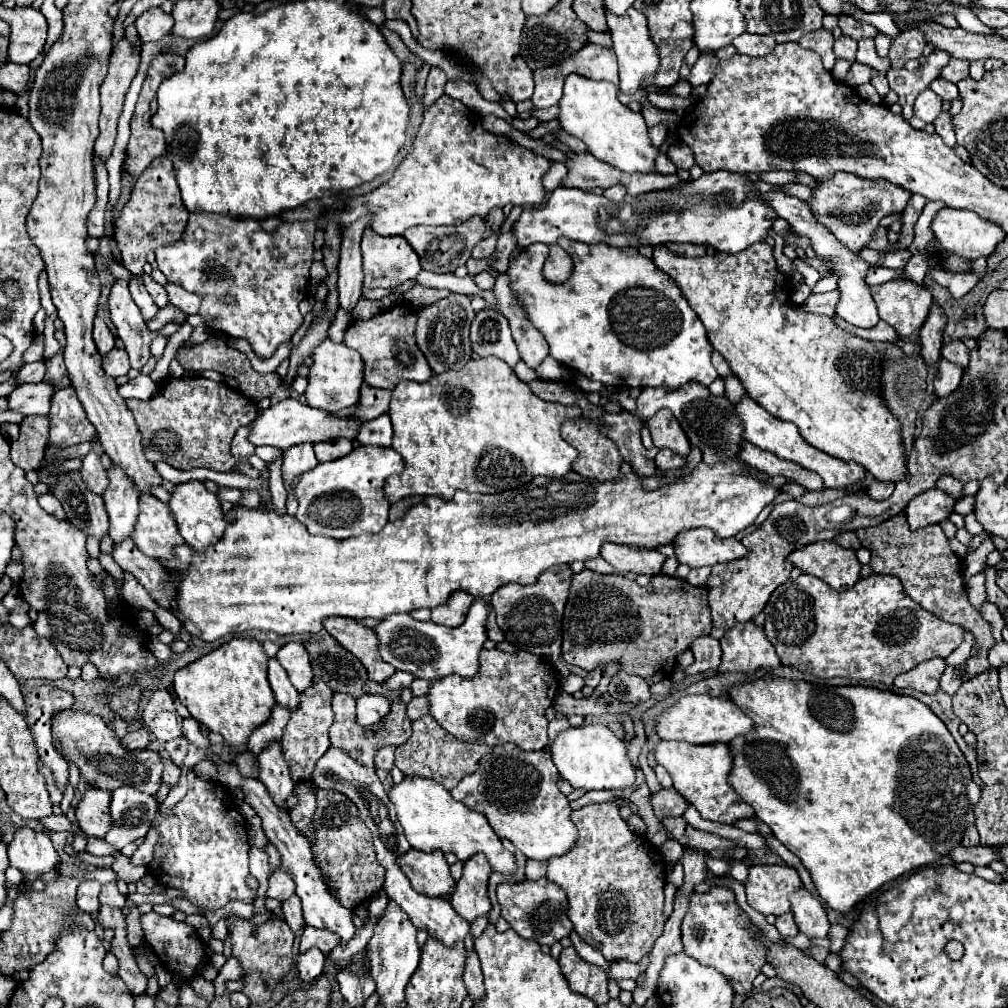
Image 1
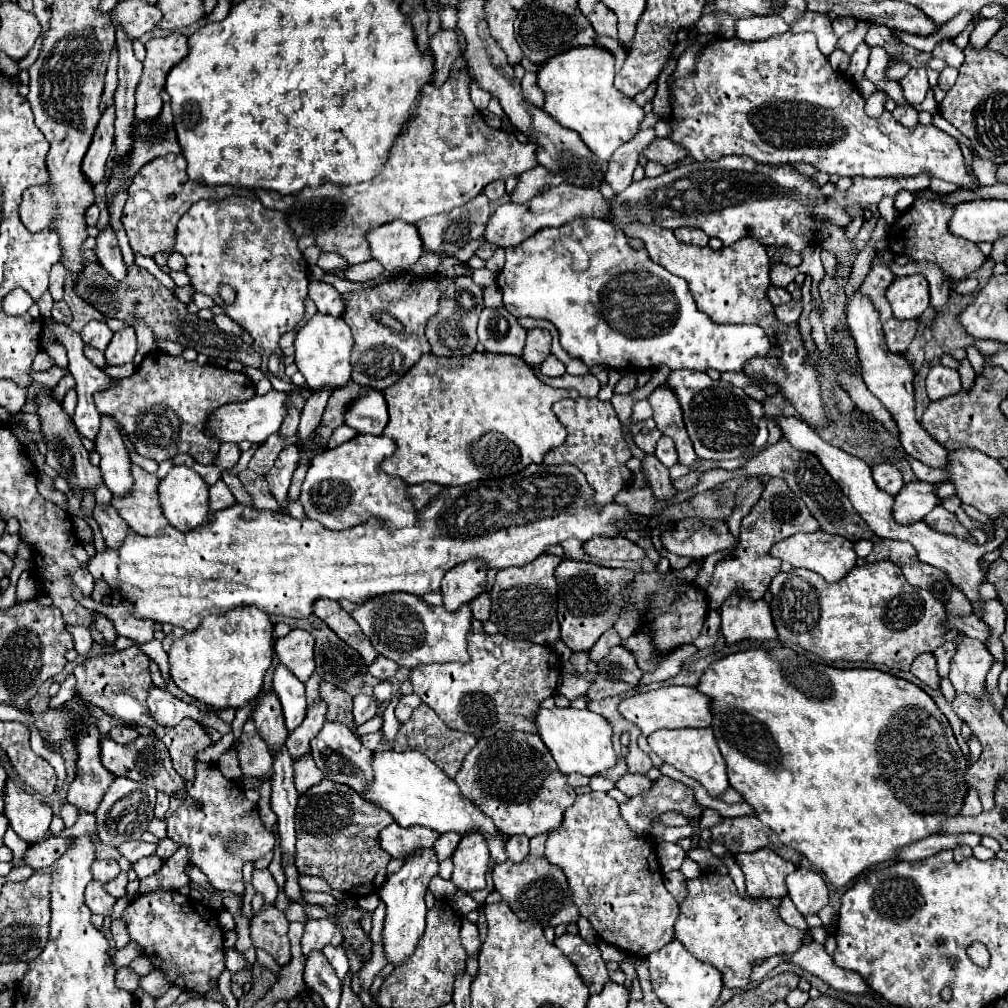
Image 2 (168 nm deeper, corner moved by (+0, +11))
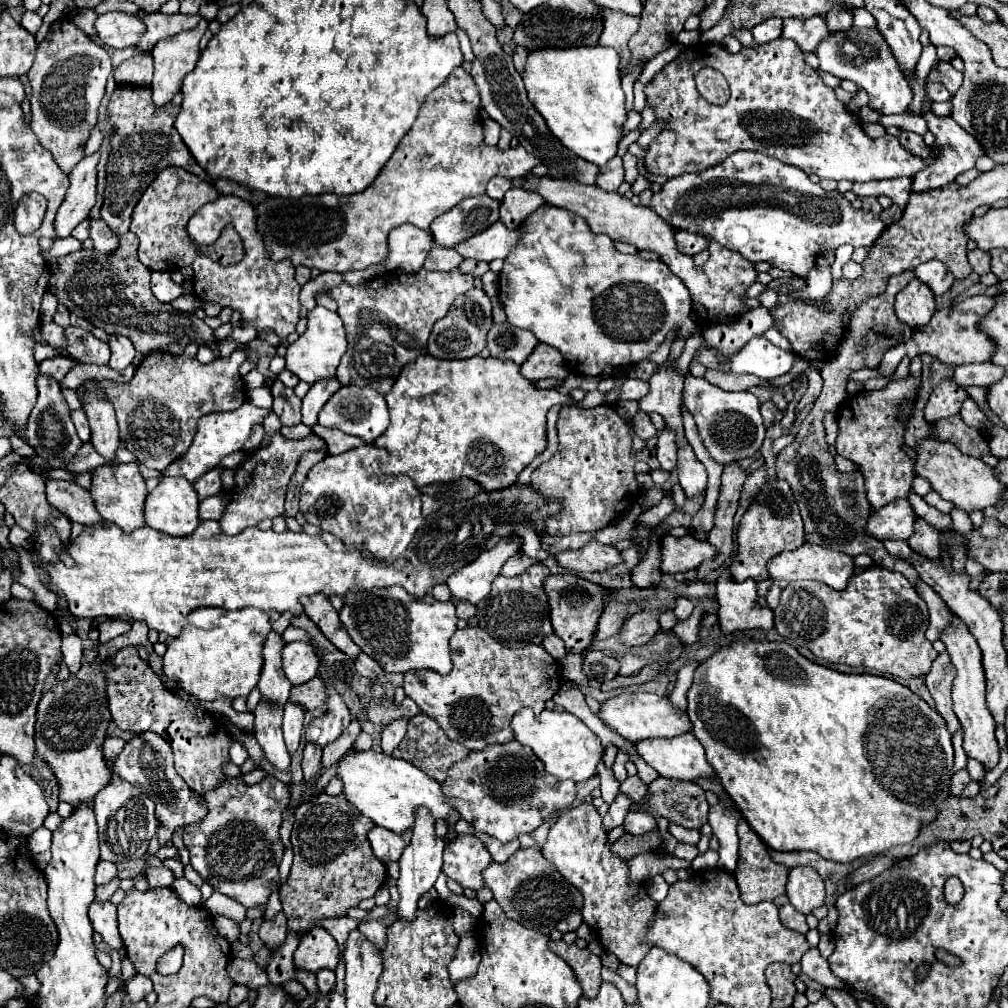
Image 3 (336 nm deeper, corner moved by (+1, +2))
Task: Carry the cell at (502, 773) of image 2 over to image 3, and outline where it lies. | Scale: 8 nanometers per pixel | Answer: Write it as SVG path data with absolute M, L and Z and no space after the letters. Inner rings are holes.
M518 741L504 745L494 743L482 751L470 751L464 761L450 767L442 791L462 819L466 819L476 831L488 833L502 843L532 833L558 811L570 807L576 799L574 781L560 781L546 773L544 763L534 751Z

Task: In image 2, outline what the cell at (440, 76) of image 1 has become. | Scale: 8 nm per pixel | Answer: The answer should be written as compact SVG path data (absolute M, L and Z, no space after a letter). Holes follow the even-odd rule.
M441 28L435 36L431 36L429 46L431 46L433 56L435 56L435 76L433 76L433 84L435 86L441 86L449 78L453 62L461 56L457 28L453 28L453 30Z

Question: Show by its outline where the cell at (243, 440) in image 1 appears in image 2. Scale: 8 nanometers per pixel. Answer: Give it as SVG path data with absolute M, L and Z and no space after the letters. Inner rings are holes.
M225 442L225 444L221 444L221 448L219 448L217 458L215 458L213 464L219 466L221 470L229 470L229 468L235 468L235 466L237 466L239 456L241 456L241 452L239 452L237 444L229 444L229 442Z

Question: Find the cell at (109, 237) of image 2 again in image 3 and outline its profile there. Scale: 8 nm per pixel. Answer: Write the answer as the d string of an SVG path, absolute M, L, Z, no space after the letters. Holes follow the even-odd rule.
M90 219L90 237L94 241L94 249L100 253L112 253L120 245L120 239L110 231L110 227L102 219Z

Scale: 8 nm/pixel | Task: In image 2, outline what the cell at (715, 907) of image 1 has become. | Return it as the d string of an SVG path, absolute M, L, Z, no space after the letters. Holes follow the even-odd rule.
M703 872L699 878L687 880L687 896L679 904L675 938L695 958L713 964L721 972L723 986L727 988L747 990L753 966L759 958L793 954L803 946L805 936L807 932L787 926L767 898L743 898L727 874Z

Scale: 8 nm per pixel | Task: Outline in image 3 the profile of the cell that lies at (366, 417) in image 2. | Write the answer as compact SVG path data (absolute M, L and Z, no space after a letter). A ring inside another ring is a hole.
M342 387L336 395L332 395L332 399L320 411L318 423L322 427L340 429L348 435L360 437L366 443L374 443L386 431L390 419L382 395L376 395L376 391L368 391L368 387Z

